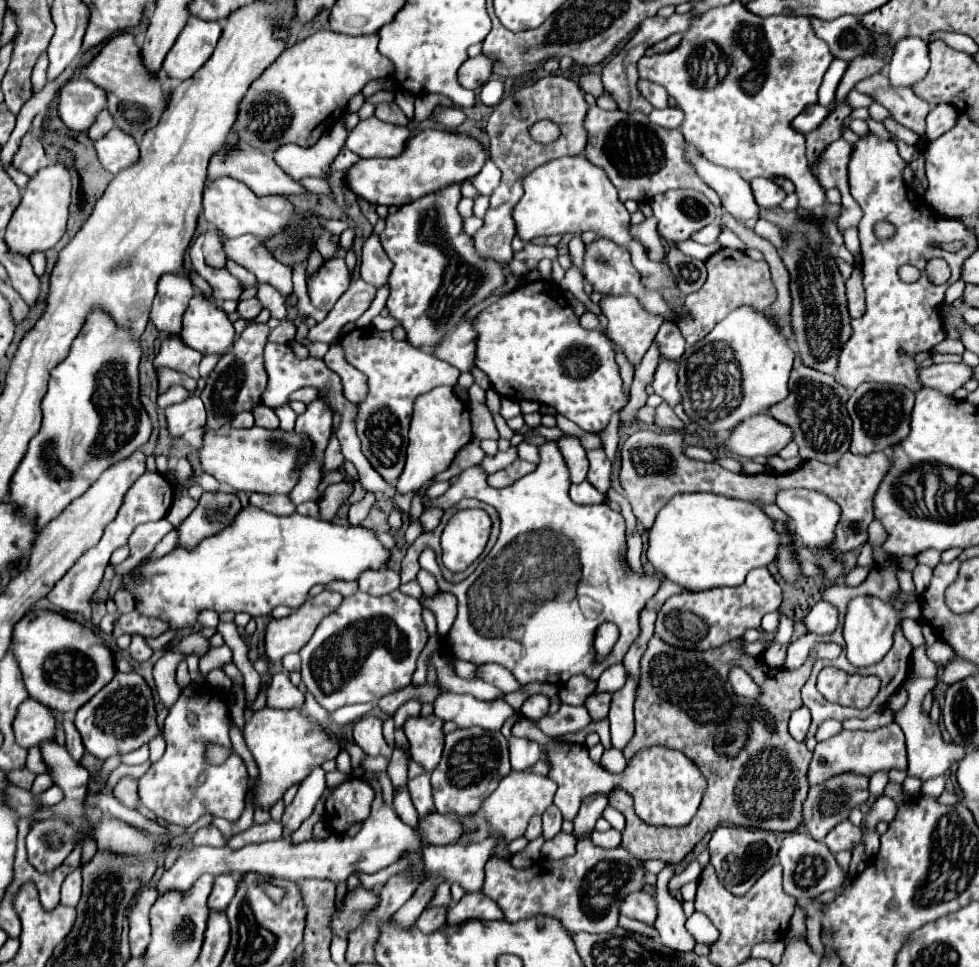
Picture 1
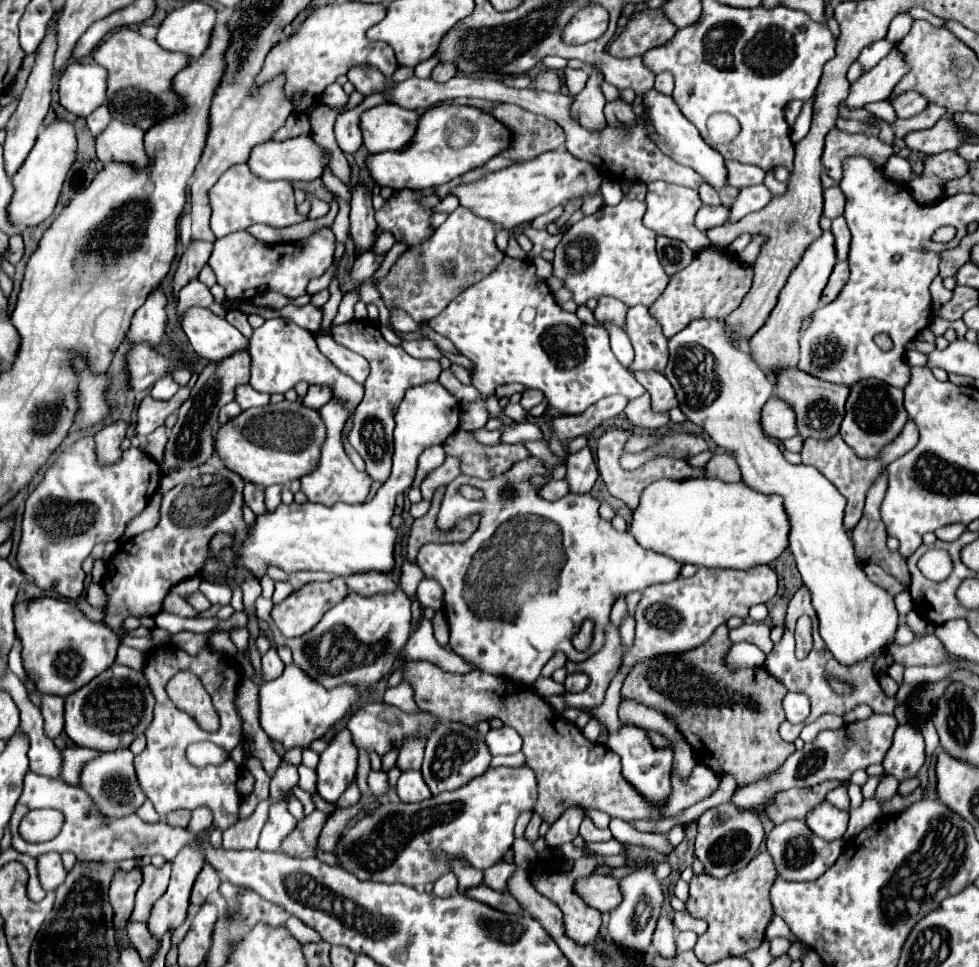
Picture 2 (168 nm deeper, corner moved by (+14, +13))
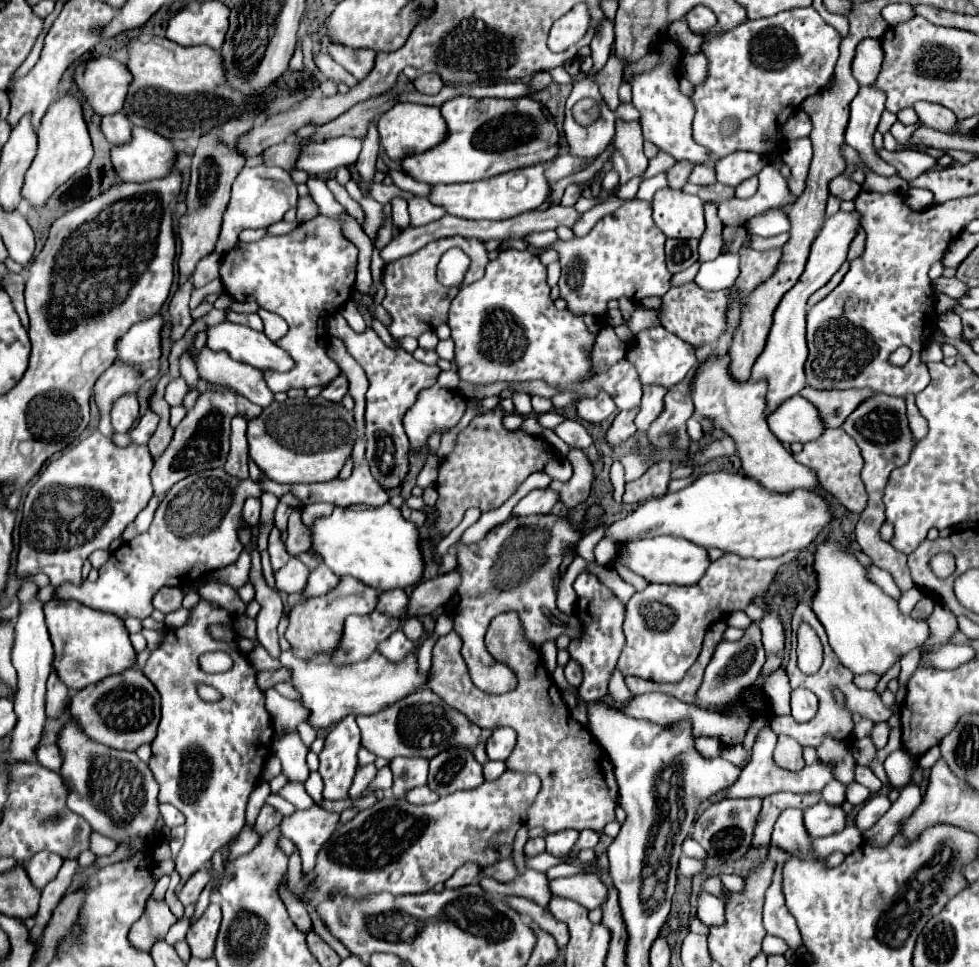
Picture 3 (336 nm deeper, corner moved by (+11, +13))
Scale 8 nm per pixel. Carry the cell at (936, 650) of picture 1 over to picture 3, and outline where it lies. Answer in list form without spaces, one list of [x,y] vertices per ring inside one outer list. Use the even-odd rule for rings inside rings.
[[[914,585],[914,587],[908,589],[908,591],[904,591],[902,597],[900,597],[900,611],[902,611],[904,615],[910,615],[912,607],[914,607],[922,597],[924,597],[924,591],[922,591],[918,585]]]

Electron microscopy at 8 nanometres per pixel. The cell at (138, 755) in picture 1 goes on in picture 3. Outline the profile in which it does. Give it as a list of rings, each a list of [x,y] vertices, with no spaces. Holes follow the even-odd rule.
[[[40,745],[40,747],[36,747],[36,761],[52,771],[58,771],[62,757],[60,757],[60,751],[56,745]]]

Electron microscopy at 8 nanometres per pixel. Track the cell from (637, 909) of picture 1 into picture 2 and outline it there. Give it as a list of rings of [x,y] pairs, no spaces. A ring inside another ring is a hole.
[[[599,873],[585,877],[585,881],[577,881],[577,893],[581,893],[581,897],[585,897],[589,905],[595,905],[595,909],[599,909],[601,913],[609,913],[623,899],[619,881],[615,877]]]

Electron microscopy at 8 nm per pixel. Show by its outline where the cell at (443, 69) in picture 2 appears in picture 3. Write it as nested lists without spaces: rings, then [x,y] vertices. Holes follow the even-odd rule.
[[[426,73],[426,75],[420,75],[418,79],[414,79],[414,89],[424,95],[436,95],[442,87],[444,87],[444,83],[434,73]]]

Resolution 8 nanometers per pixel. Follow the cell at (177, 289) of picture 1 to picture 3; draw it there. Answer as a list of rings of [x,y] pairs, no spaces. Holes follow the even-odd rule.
[[[160,315],[132,325],[132,329],[116,343],[116,359],[132,367],[142,367],[144,363],[160,359],[160,329]]]

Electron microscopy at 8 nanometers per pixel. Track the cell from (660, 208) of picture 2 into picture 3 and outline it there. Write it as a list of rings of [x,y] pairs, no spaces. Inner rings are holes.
[[[662,189],[654,195],[654,221],[666,237],[700,239],[704,233],[704,201],[680,189]]]

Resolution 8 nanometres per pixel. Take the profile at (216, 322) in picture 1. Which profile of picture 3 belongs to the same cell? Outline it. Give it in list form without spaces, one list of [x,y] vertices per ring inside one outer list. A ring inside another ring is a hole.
[[[230,321],[208,327],[206,345],[216,351],[224,349],[232,359],[248,363],[256,369],[290,371],[294,367],[292,357],[284,353],[284,349],[280,349],[276,343],[272,343],[264,333]]]

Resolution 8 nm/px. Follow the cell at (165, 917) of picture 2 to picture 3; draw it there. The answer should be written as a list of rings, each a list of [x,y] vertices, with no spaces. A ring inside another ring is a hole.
[[[202,599],[202,601],[198,601],[198,605],[194,605],[190,609],[190,617],[182,627],[166,629],[162,643],[158,645],[158,649],[154,649],[150,653],[150,659],[144,667],[144,673],[156,685],[156,689],[162,697],[162,719],[158,725],[158,735],[152,743],[152,759],[148,763],[160,785],[158,801],[174,805],[186,817],[186,841],[175,859],[175,870],[180,873],[182,883],[186,881],[186,877],[196,873],[206,861],[210,861],[218,849],[222,849],[226,843],[230,843],[242,831],[248,797],[260,781],[262,767],[264,767],[266,757],[270,755],[272,737],[274,737],[272,719],[264,705],[264,691],[256,683],[256,669],[248,663],[248,659],[234,645],[212,639],[208,633],[210,625],[232,627],[234,615],[230,611],[222,609],[220,605],[214,605],[206,599]],[[208,651],[230,653],[230,657],[234,661],[232,669],[224,671],[224,673],[204,673],[200,669],[198,657]],[[198,683],[216,687],[222,693],[222,699],[216,703],[202,701],[196,693]]]

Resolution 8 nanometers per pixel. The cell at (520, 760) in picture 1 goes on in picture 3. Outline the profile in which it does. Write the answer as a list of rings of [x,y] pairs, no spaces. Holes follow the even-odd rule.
[[[502,727],[502,729],[496,729],[492,733],[492,737],[486,741],[486,753],[488,753],[488,759],[492,761],[506,761],[508,755],[512,753],[516,745],[516,733],[508,727]]]

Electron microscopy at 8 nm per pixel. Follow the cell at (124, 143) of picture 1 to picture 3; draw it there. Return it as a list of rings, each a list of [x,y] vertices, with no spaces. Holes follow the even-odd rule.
[[[134,129],[128,145],[112,147],[112,165],[124,183],[144,183],[166,177],[178,161],[172,141],[150,129]]]

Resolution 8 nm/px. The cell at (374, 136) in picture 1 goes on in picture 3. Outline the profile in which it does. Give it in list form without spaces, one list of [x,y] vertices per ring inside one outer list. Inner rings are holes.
[[[396,103],[390,111],[380,115],[378,131],[380,131],[380,143],[392,161],[402,161],[404,157],[424,153],[440,145],[448,137],[448,127],[444,123],[440,107],[418,105],[418,103]]]

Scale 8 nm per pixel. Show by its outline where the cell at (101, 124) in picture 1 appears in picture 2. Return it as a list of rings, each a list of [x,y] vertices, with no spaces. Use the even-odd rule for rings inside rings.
[[[101,105],[99,109],[95,109],[87,119],[87,127],[89,127],[89,131],[95,135],[95,133],[101,133],[101,129],[105,129],[105,125],[109,125],[109,109],[107,109],[107,105]]]

